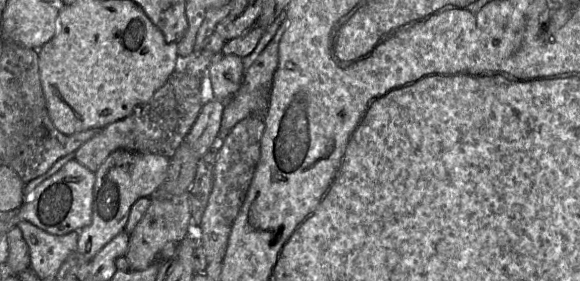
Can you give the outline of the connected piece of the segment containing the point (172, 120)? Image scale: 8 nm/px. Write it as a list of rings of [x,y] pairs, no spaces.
[[[177,57],[176,70],[154,92],[150,100],[137,106],[129,116],[107,125],[86,141],[75,152],[75,159],[96,173],[106,158],[118,149],[171,158],[184,141],[204,103],[205,90],[201,80],[184,72],[184,65],[179,64]]]

